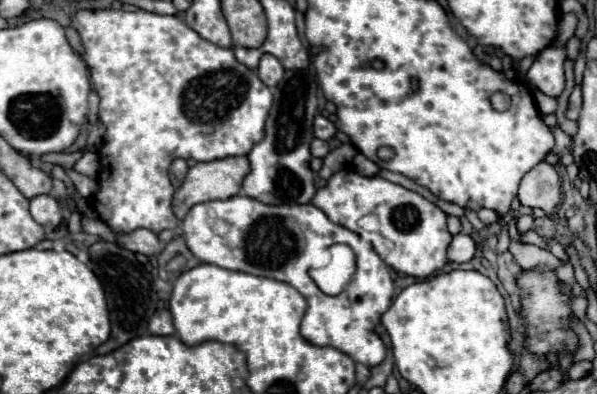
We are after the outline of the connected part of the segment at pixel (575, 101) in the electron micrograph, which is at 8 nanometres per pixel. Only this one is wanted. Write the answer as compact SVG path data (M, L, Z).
M575 86L575 90L573 90L571 96L569 96L569 106L567 106L565 116L567 116L569 120L577 120L577 118L579 118L579 112L581 112L581 88Z

